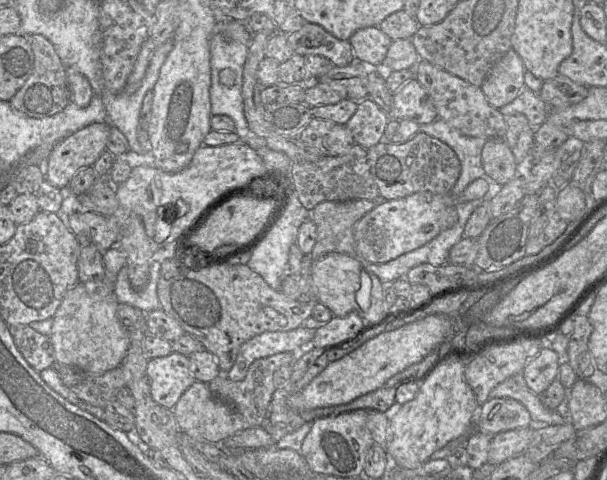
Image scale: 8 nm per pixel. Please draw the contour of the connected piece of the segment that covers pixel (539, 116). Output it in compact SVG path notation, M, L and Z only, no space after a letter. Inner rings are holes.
M524 88L511 103L499 109L504 117L516 113L525 115L535 132L546 121L549 110L550 108L539 95L528 88Z

